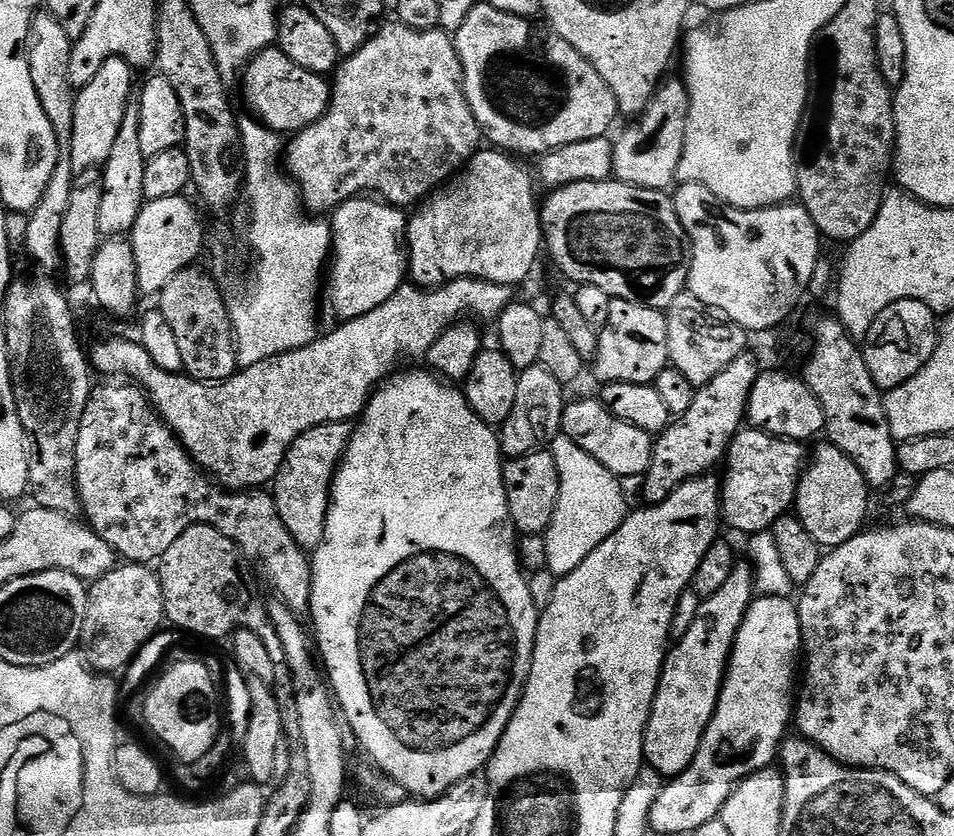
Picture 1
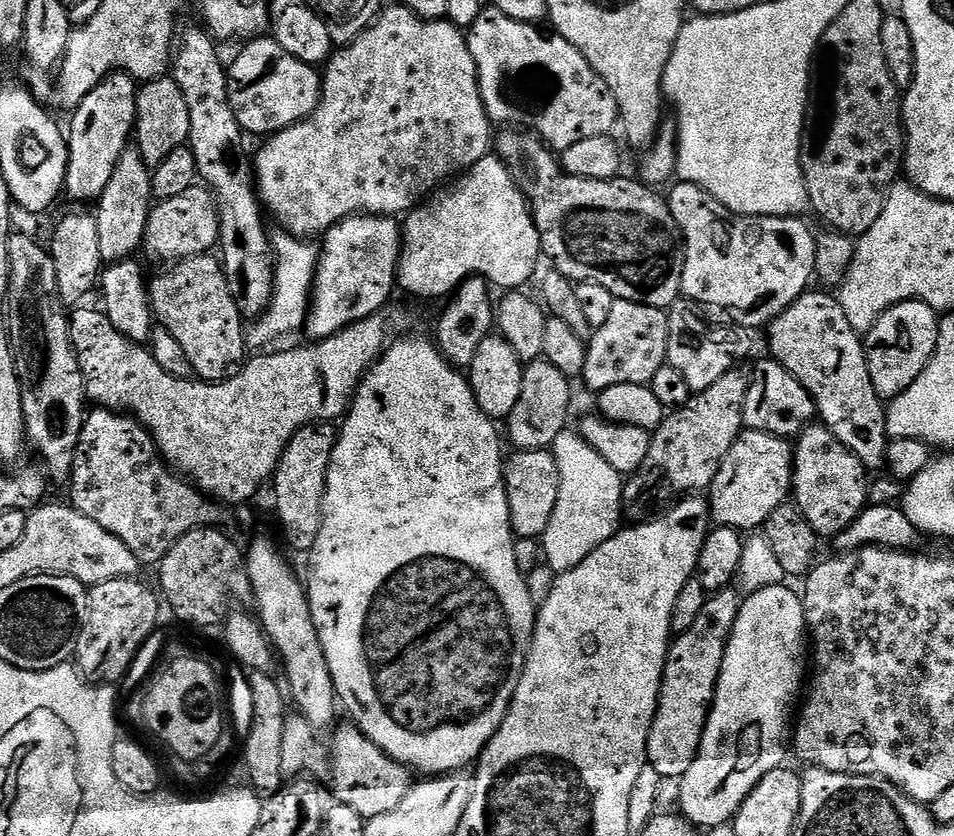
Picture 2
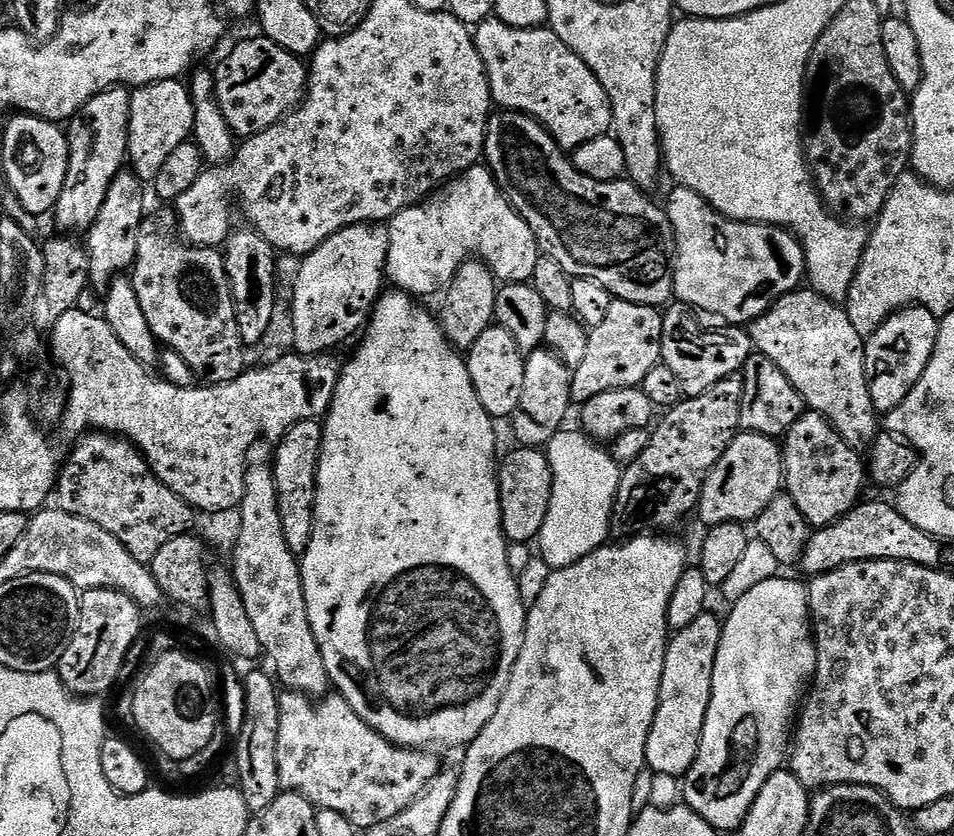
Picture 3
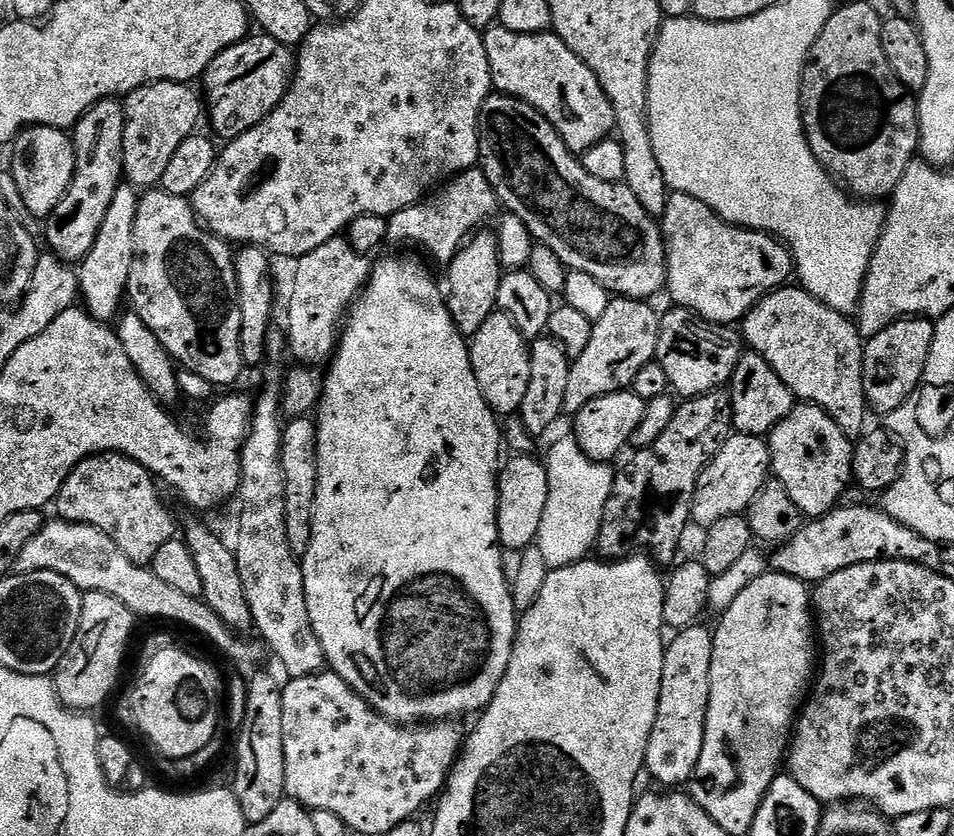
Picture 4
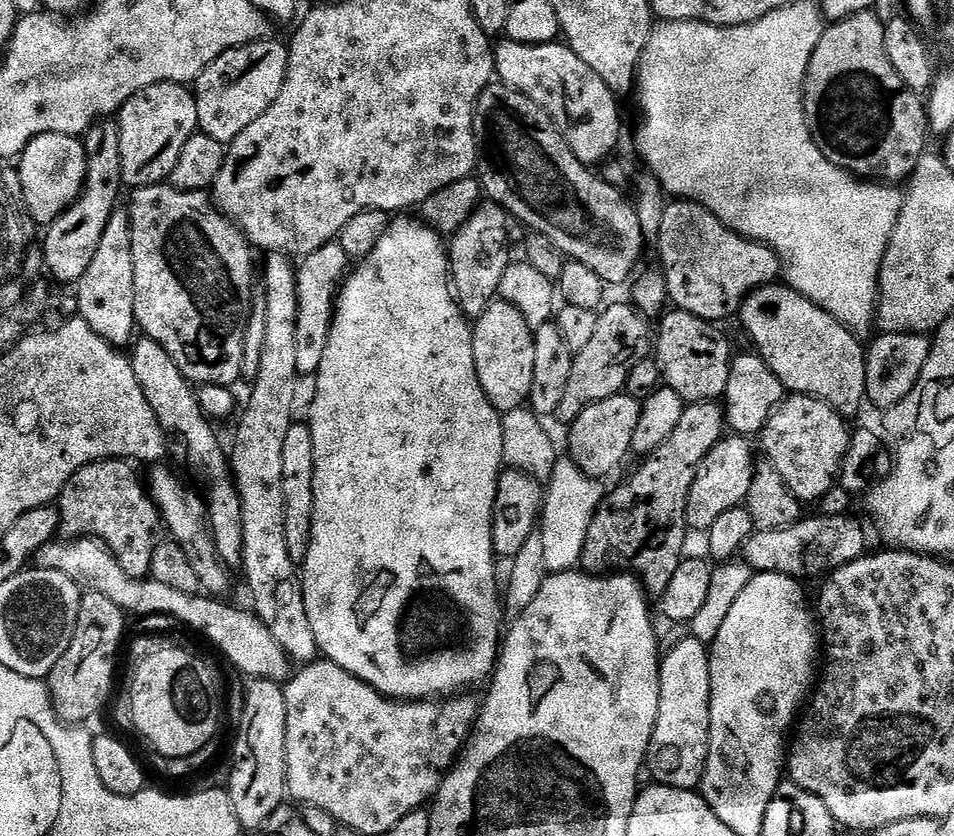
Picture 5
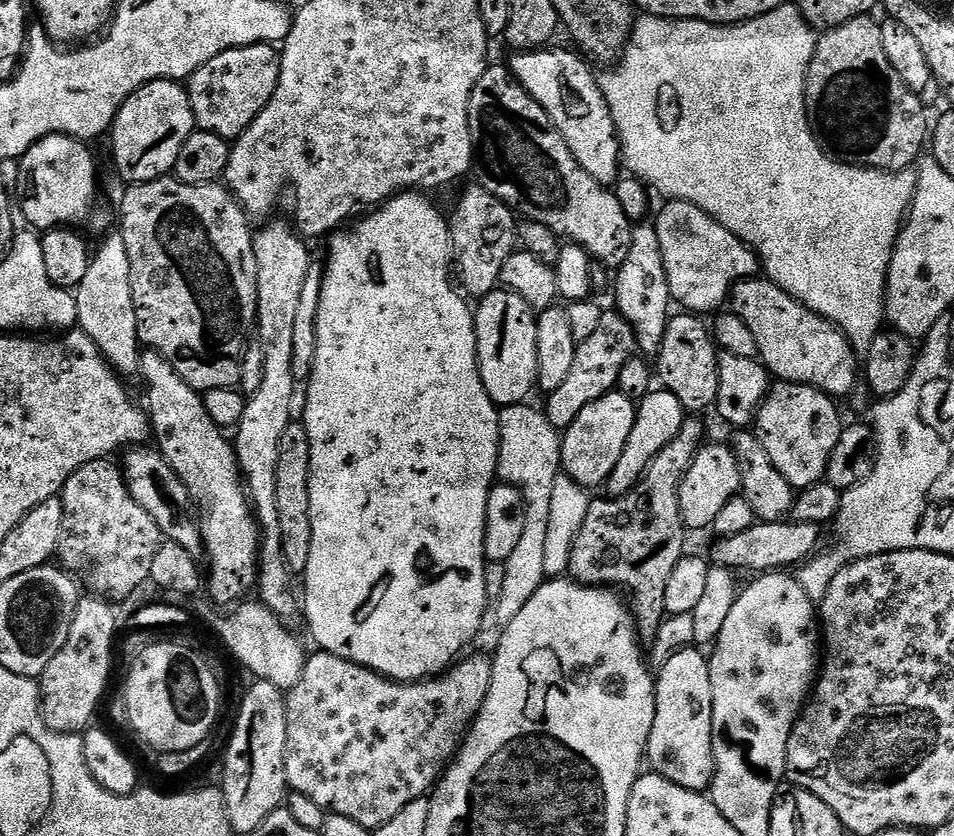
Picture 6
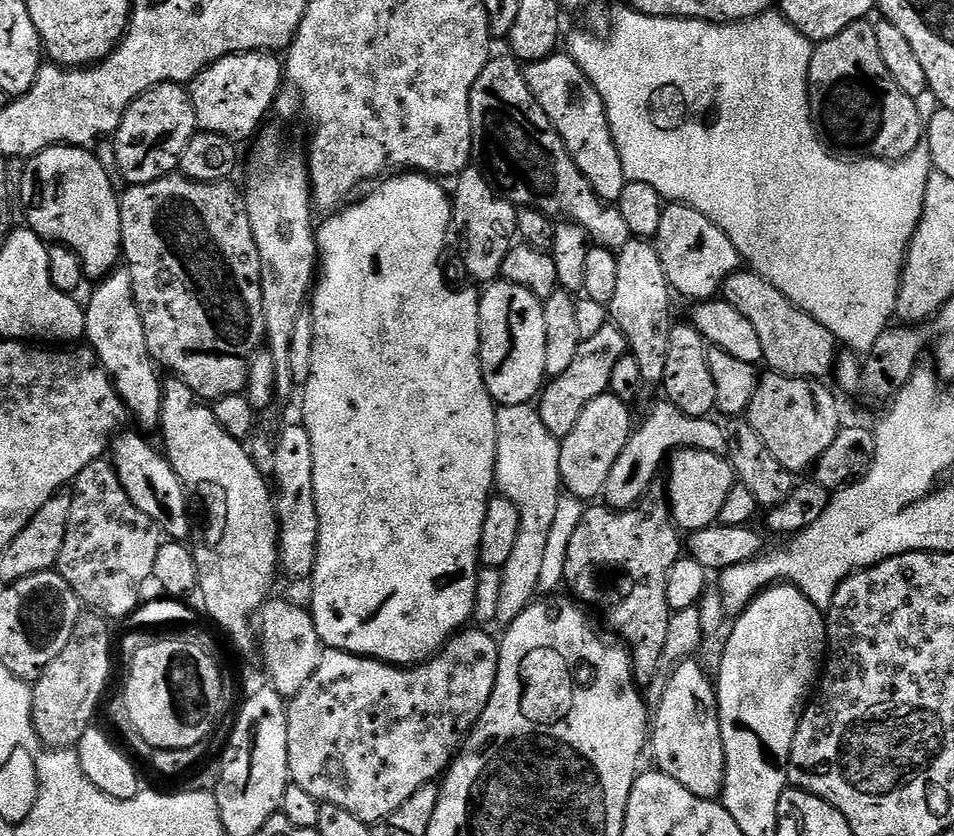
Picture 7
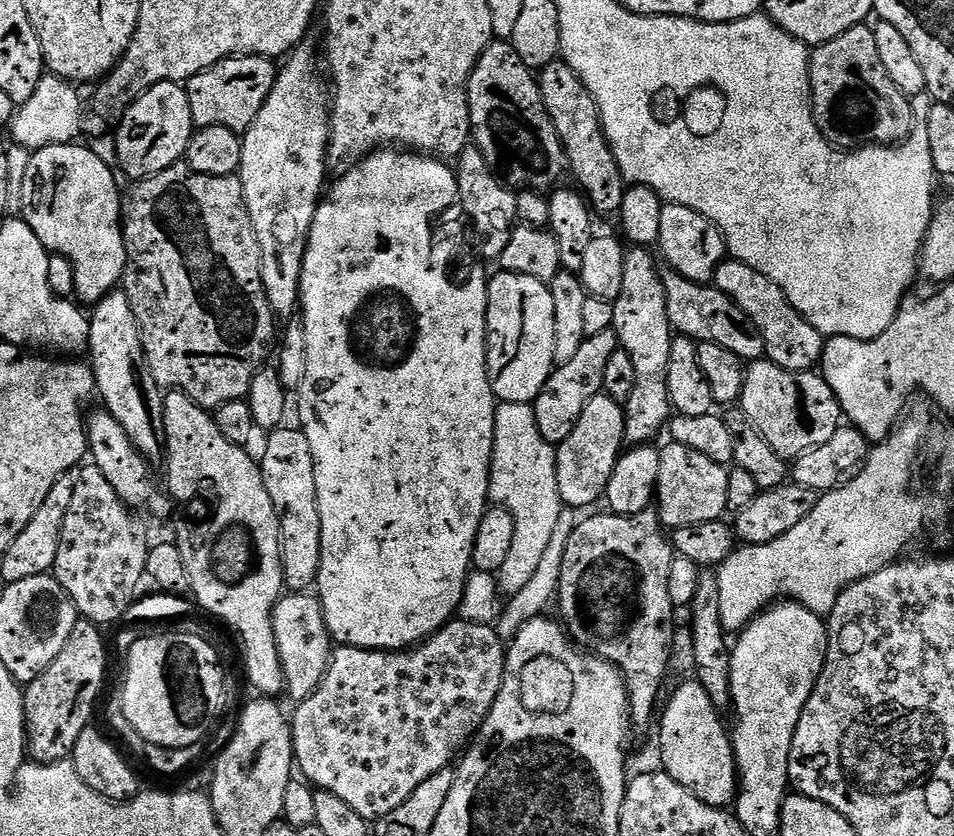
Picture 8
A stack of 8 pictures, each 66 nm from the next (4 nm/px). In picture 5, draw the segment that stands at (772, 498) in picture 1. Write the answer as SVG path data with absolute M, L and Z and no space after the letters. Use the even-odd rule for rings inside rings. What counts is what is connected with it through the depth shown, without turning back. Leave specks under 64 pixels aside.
M735 434L725 435L706 454L702 466L698 466L698 474L694 478L694 486L690 486L690 498L688 499L688 526L689 529L707 533L714 521L726 514L726 510L734 510L741 507L747 501L750 494L750 482L754 478L754 470L758 463L758 456L752 453L753 441L747 436Z

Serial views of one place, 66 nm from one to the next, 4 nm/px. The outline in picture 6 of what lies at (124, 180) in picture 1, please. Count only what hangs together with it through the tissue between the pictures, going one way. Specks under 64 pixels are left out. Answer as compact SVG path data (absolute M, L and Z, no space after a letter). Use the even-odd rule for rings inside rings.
M119 234L105 238L100 249L95 249L90 270L75 289L79 331L86 333L102 350L108 363L121 377L136 376L140 371L142 345L138 334L138 318L134 314L134 290L130 278L130 254L126 254L126 242Z

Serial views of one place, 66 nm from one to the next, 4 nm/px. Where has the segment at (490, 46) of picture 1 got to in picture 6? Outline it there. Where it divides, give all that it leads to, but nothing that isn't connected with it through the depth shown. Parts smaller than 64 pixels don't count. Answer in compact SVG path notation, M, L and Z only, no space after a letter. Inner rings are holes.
M556 47L517 51L513 55L516 57L510 61L514 78L531 94L534 102L546 110L558 134L562 134L566 146L570 146L570 154L578 158L578 166L582 166L582 170L586 170L594 182L605 186L615 185L622 176L620 139L616 137L614 118L600 88L597 73L592 73L588 69L589 61L575 51L567 52L564 48Z

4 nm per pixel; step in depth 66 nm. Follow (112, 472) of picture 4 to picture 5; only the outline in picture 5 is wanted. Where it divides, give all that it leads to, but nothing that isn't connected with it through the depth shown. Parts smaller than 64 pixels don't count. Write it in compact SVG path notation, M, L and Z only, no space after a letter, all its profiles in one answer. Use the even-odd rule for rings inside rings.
M96 460L93 464L82 466L70 482L60 492L58 507L60 509L60 532L68 538L95 536L97 540L106 542L106 546L118 558L118 566L126 570L133 578L144 578L152 571L154 550L165 539L166 529L164 519L156 509L156 503L148 495L142 476L135 472L133 465L126 460Z

